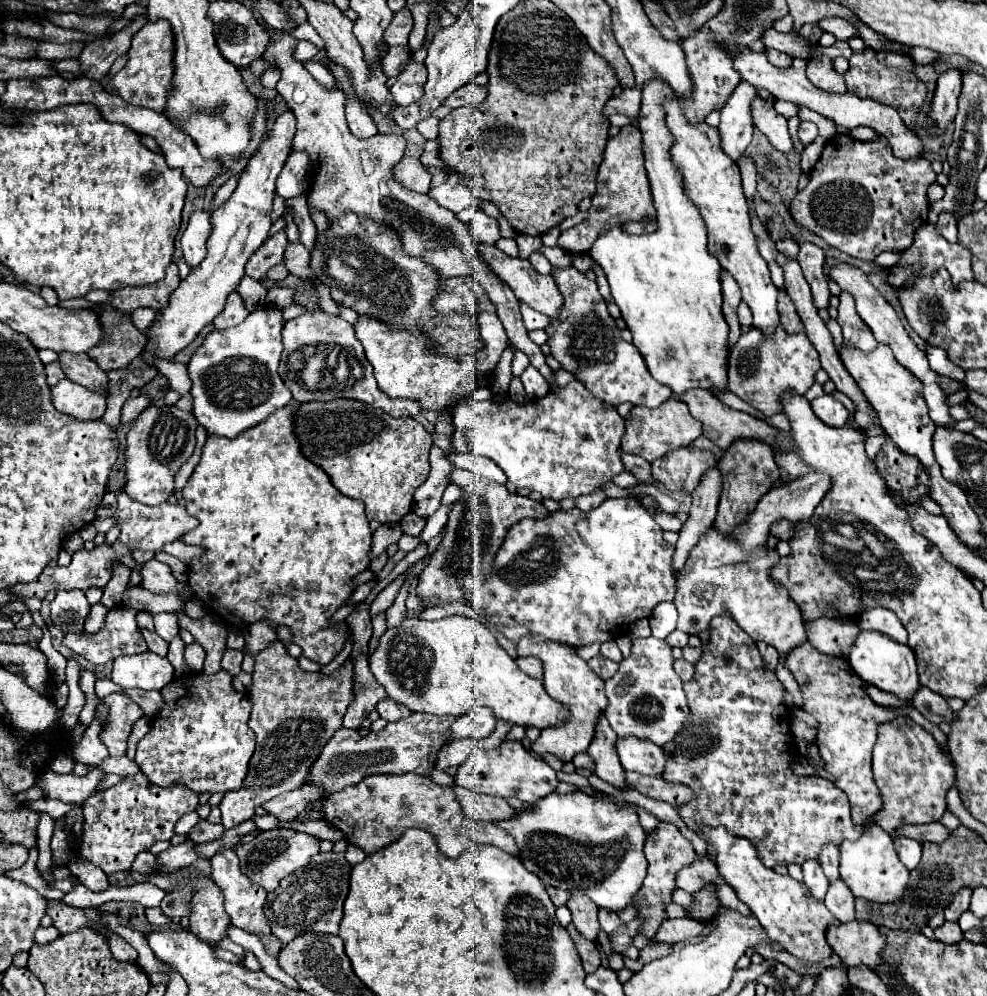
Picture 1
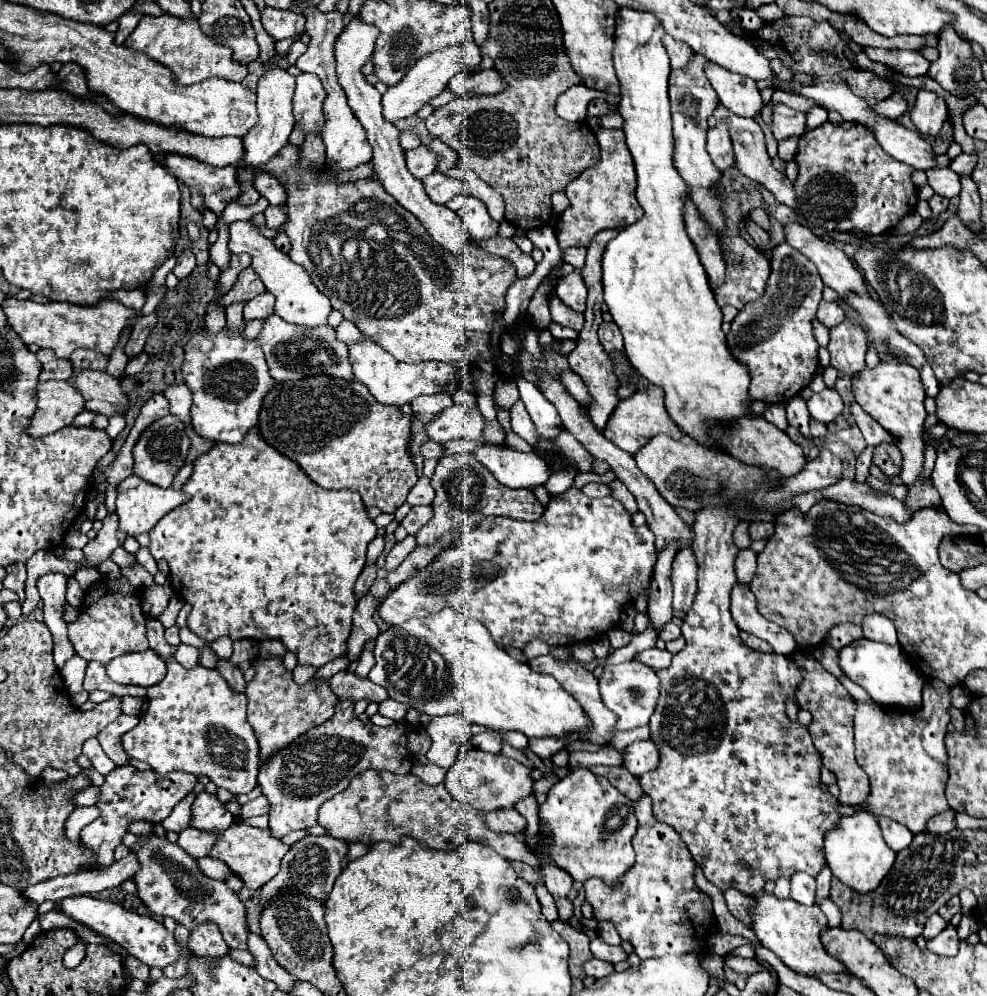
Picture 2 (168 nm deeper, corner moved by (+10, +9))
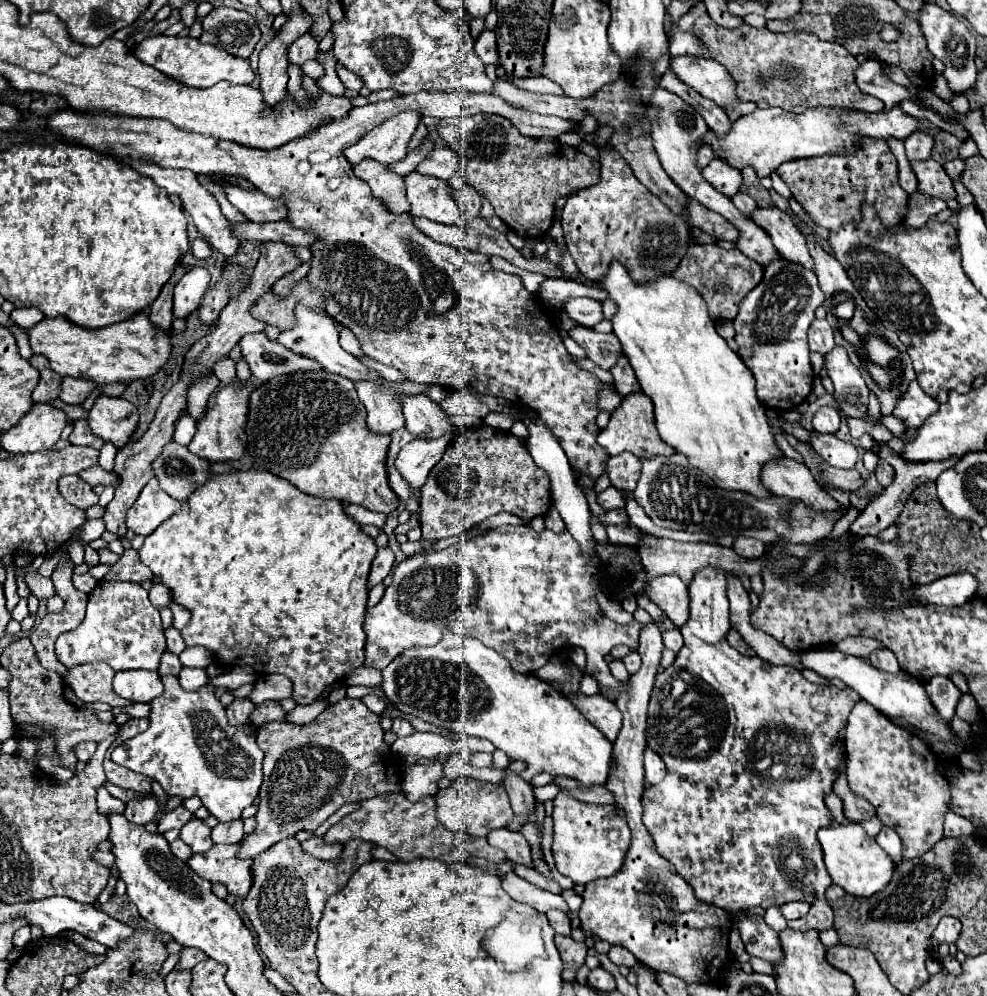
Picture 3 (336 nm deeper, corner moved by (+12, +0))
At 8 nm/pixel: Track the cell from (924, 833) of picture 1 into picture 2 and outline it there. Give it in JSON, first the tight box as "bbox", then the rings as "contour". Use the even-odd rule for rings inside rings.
{"bbox":[926,811,954,833],"contour":[[[944,811],[944,813],[938,813],[934,815],[934,819],[930,819],[926,823],[926,831],[930,833],[948,833],[954,829],[954,811]]]}

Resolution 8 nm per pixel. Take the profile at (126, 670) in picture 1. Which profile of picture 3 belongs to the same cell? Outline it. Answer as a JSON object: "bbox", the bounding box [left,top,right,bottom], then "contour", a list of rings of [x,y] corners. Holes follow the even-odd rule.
{"bbox":[114,670,162,702],"contour":[[[148,670],[118,672],[114,676],[114,692],[132,702],[150,702],[162,694],[160,674]]]}

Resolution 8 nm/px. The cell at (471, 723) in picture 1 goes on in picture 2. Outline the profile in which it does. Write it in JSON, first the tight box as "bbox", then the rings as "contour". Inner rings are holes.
{"bbox":[426,715,472,769],"contour":[[[464,715],[432,717],[426,731],[432,737],[432,747],[426,757],[444,769],[454,763],[460,747],[464,747],[472,737],[472,725],[466,723]]]}

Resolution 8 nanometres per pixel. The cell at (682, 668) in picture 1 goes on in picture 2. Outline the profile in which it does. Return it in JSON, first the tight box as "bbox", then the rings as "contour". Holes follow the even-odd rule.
{"bbox":[636,647,672,671],"contour":[[[658,647],[646,649],[646,651],[638,653],[636,657],[638,657],[642,663],[648,663],[650,667],[654,667],[656,671],[670,667],[670,661],[672,661],[672,653],[666,651],[666,649],[658,649]]]}

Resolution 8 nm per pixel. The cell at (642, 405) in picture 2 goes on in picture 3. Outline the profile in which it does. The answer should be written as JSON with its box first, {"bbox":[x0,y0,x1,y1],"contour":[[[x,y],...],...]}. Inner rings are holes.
{"bbox":[598,392,674,460],"contour":[[[642,392],[624,396],[624,404],[620,404],[616,412],[612,412],[608,426],[598,434],[598,444],[606,448],[610,456],[616,456],[620,452],[632,452],[640,460],[642,458],[650,460],[652,456],[672,456],[674,454],[674,448],[664,444],[664,440],[658,436],[656,424],[654,424],[654,404]]]}

